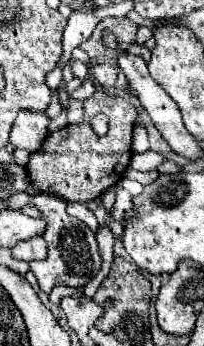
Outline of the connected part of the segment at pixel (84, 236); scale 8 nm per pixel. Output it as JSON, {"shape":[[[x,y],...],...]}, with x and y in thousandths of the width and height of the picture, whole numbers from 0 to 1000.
{"shape":[[[172,561],[172,566],[152,566],[142,590],[181,595],[201,624],[230,636],[221,694],[230,694],[240,740],[201,757],[142,757],[152,786],[181,798],[191,832],[240,850],[250,832],[289,827],[289,821],[358,827],[358,832],[407,832],[417,821],[436,821],[495,775],[495,740],[485,740],[485,717],[475,717],[456,665],[417,642],[397,642],[319,613],[328,584],[309,572],[279,572],[260,561]]]}

